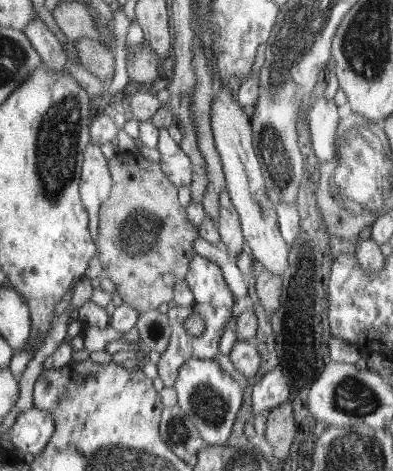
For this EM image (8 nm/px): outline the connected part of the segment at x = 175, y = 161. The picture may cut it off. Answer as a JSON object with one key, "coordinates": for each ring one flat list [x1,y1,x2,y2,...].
{"coordinates":[[158,128,158,130,159,137,156,148,160,153,160,167,177,187,190,186,193,177,190,157,185,155,180,145,169,136,167,128]]}

